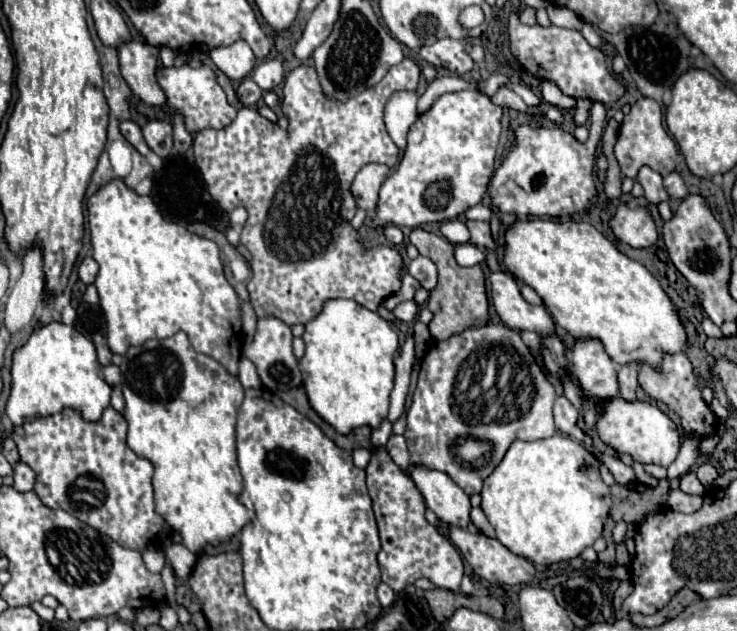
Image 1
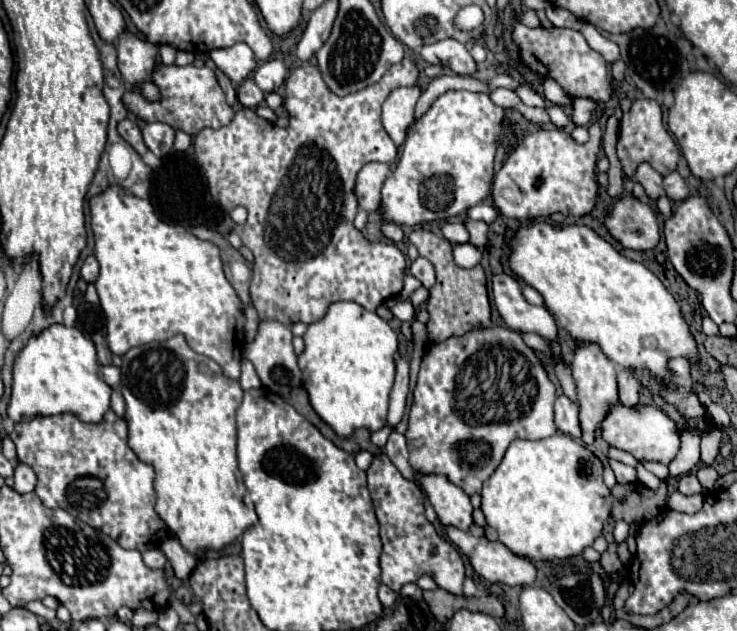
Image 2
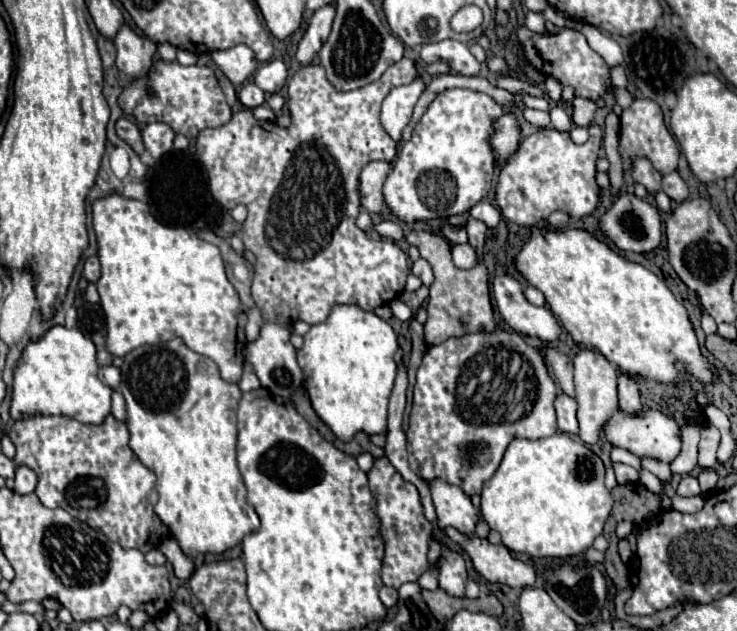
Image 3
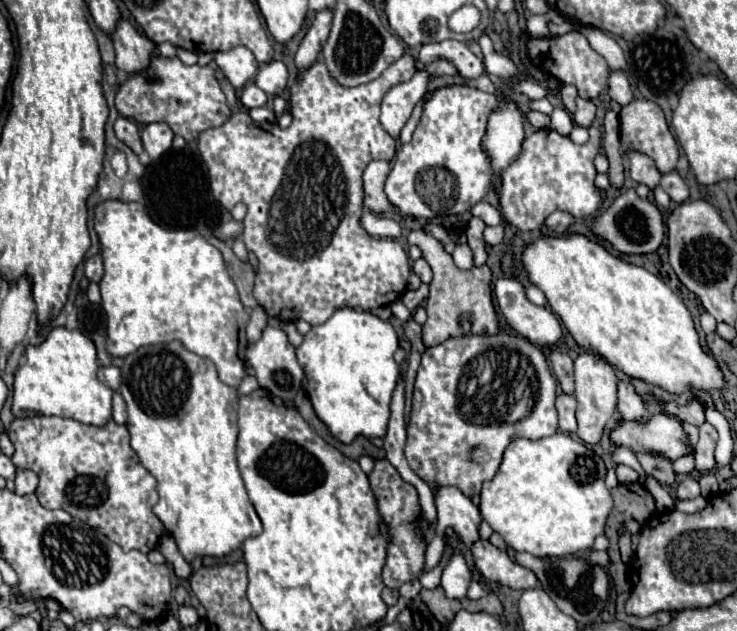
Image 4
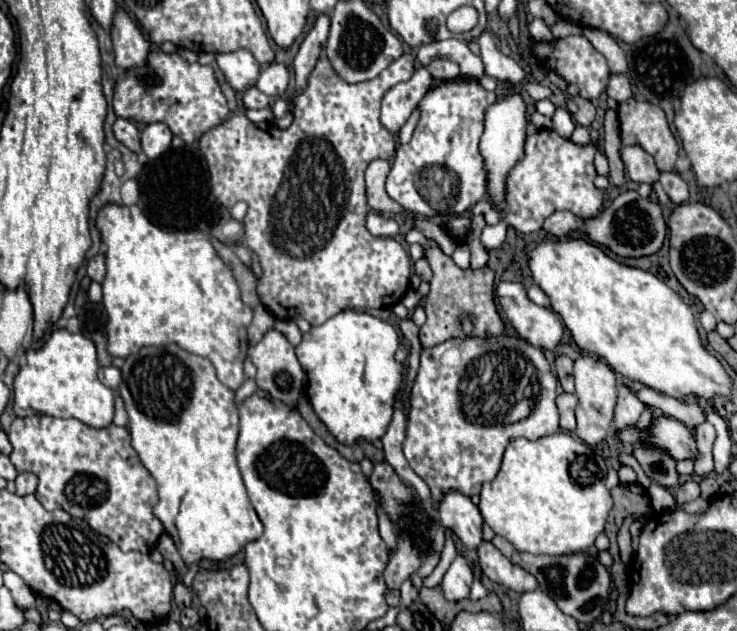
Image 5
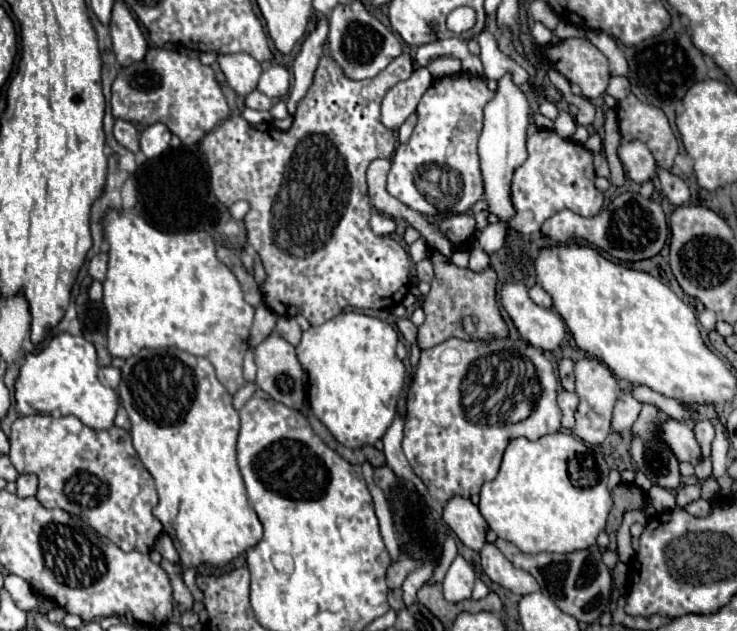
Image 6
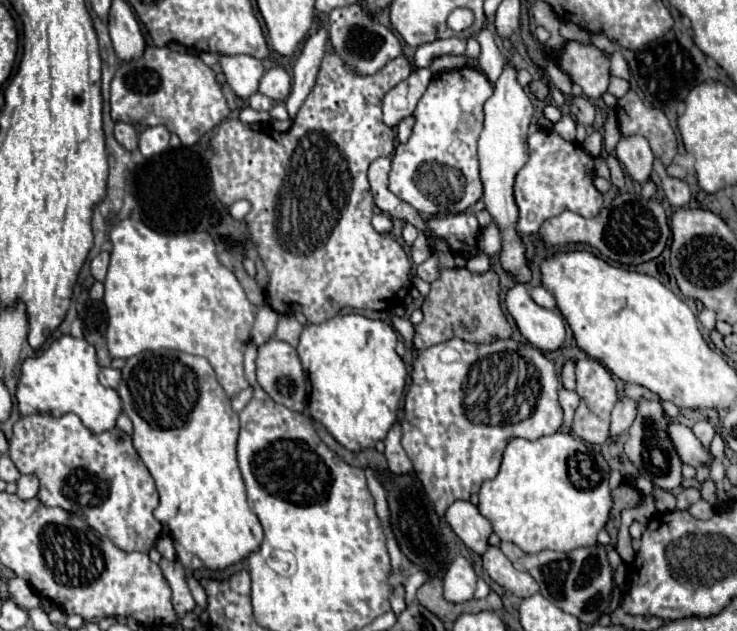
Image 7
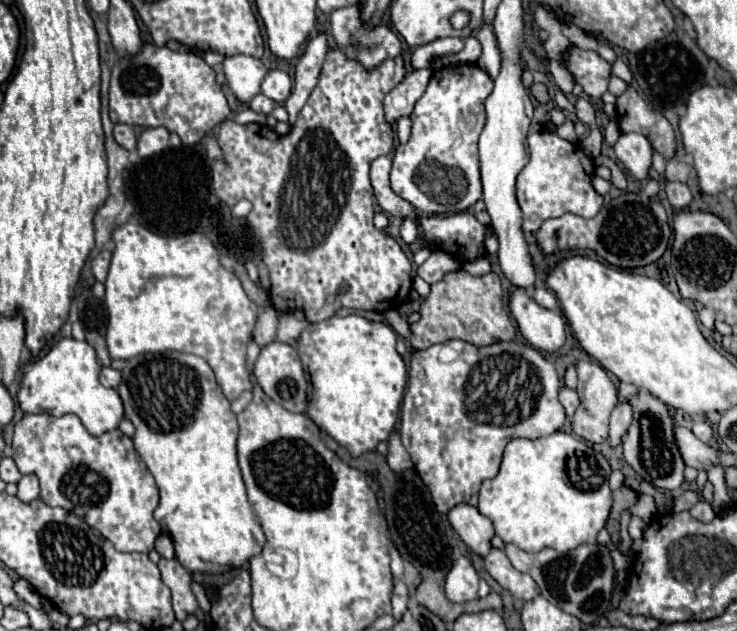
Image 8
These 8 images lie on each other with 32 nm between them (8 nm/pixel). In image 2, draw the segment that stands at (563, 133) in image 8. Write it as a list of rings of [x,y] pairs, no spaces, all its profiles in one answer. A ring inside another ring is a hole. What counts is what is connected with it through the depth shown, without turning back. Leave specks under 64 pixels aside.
[[[548,106],[548,116],[550,116],[552,124],[558,128],[564,128],[568,124],[568,116],[562,106]]]

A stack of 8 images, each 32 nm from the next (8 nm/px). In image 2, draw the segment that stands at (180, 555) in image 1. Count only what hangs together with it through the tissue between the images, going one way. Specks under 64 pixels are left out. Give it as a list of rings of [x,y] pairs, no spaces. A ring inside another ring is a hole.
[[[170,538],[162,544],[162,552],[166,554],[168,562],[172,564],[176,578],[186,580],[190,576],[190,572],[194,570],[194,566],[196,566],[196,556],[190,554],[188,550],[184,550],[182,544],[174,538]]]

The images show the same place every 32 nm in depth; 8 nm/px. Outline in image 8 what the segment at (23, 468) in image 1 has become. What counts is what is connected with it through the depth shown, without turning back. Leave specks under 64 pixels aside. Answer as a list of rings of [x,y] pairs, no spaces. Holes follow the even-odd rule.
[[[28,474],[28,476],[22,476],[20,482],[18,482],[18,498],[22,502],[30,502],[30,500],[36,500],[40,494],[40,488],[38,488],[38,478],[34,474]]]

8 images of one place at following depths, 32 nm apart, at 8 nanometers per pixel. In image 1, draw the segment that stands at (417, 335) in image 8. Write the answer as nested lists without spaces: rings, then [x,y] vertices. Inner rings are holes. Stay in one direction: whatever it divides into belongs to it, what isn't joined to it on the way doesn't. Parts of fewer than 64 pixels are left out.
[[[414,228],[410,234],[410,242],[418,248],[422,256],[428,256],[438,266],[438,286],[430,292],[428,308],[434,314],[434,320],[428,324],[432,338],[444,340],[468,326],[484,326],[488,322],[488,298],[484,288],[484,272],[480,266],[462,268],[454,258],[454,246],[444,238],[430,234],[422,228]]]

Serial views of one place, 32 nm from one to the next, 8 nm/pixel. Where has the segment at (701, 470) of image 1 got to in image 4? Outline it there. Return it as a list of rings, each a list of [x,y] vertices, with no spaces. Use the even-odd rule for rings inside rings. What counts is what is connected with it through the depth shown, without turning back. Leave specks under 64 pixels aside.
[[[714,472],[700,474],[698,482],[700,482],[700,488],[702,488],[702,496],[704,498],[708,498],[708,496],[712,496],[712,494],[718,492],[718,480],[716,480],[716,474]]]

